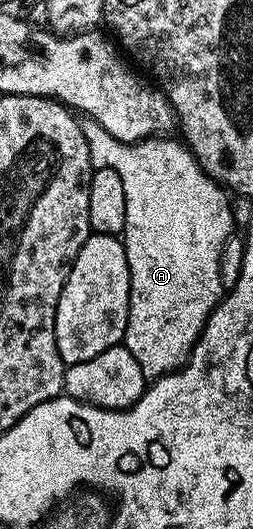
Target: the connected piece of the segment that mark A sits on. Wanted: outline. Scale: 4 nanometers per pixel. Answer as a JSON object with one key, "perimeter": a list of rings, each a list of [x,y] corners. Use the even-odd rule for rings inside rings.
{"perimeter":[[[89,116],[79,118],[79,127],[85,132],[85,144],[89,144],[92,167],[95,170],[113,168],[113,172],[121,176],[121,184],[125,184],[125,228],[121,241],[127,249],[131,287],[123,342],[127,350],[133,352],[133,360],[141,364],[143,375],[154,380],[182,367],[191,355],[207,317],[224,297],[219,265],[221,248],[225,248],[227,239],[236,229],[231,211],[233,202],[228,191],[201,169],[182,141],[174,142],[171,136],[152,136],[141,142],[122,142],[109,136],[109,132]]]}

